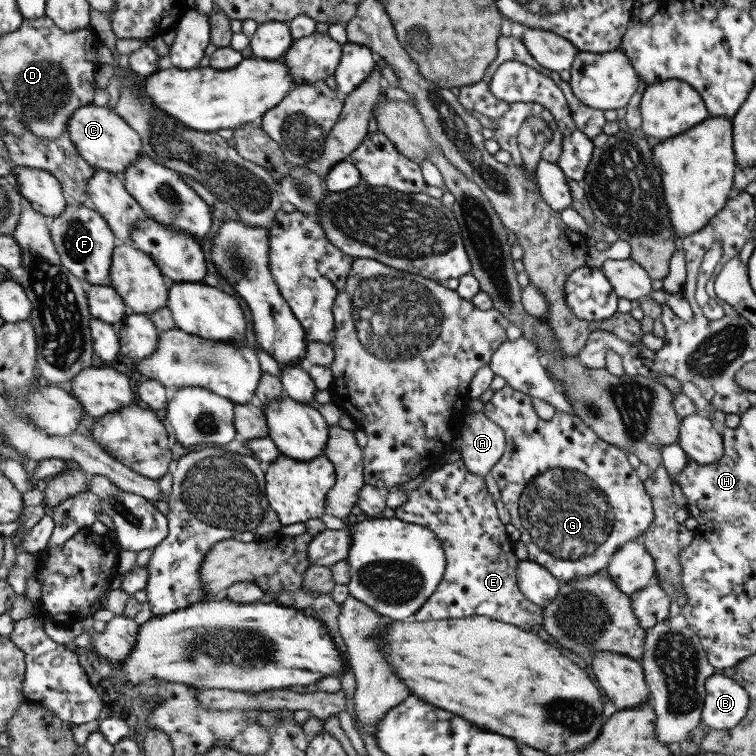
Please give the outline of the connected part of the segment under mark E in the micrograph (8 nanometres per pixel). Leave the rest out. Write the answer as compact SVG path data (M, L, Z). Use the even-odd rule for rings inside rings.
M461 458L430 470L420 486L407 492L406 501L393 509L394 518L431 530L441 542L445 556L445 572L439 585L428 601L421 604L419 610L412 614L411 620L443 621L475 616L491 617L527 631L531 626L543 622L542 607L528 602L516 586L515 568L518 560L513 553L514 544L508 540L491 495L485 488L483 477L471 474Z

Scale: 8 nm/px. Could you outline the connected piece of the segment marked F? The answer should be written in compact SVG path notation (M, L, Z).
M65 204L63 214L52 218L49 229L51 242L59 255L60 264L85 284L103 286L110 284L109 268L111 254L115 247L113 234L101 215L83 204Z

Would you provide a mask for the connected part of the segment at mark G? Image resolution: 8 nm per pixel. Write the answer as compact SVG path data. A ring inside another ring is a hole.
M507 384L493 392L491 398L483 403L481 413L487 416L492 423L495 423L503 431L505 450L499 457L499 460L491 467L490 473L499 489L499 500L503 503L509 514L509 524L513 525L519 531L519 541L527 549L527 561L539 564L539 566L547 570L548 574L552 575L552 578L559 580L559 582L570 582L573 578L578 578L578 576L590 576L595 571L605 569L613 554L627 542L641 542L641 536L648 530L653 520L653 509L649 495L644 489L645 483L639 480L635 475L635 469L627 463L625 450L607 444L603 439L597 437L597 434L573 413L565 414L565 412L554 410L551 419L543 420L539 418L533 410L531 397L511 388Z

